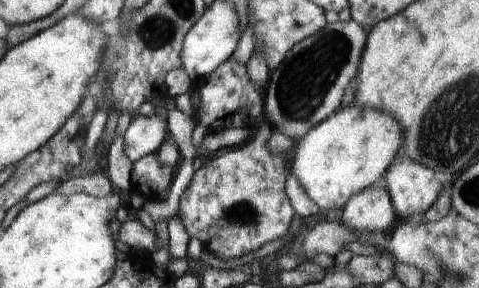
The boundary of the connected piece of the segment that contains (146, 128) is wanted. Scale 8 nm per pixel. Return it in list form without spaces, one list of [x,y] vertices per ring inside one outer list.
[[[167,97],[167,102],[161,106],[157,101],[157,112],[153,116],[134,115],[125,134],[123,148],[125,156],[131,162],[137,162],[143,156],[158,152],[158,148],[169,136],[167,116],[171,109],[177,109],[175,97]]]

